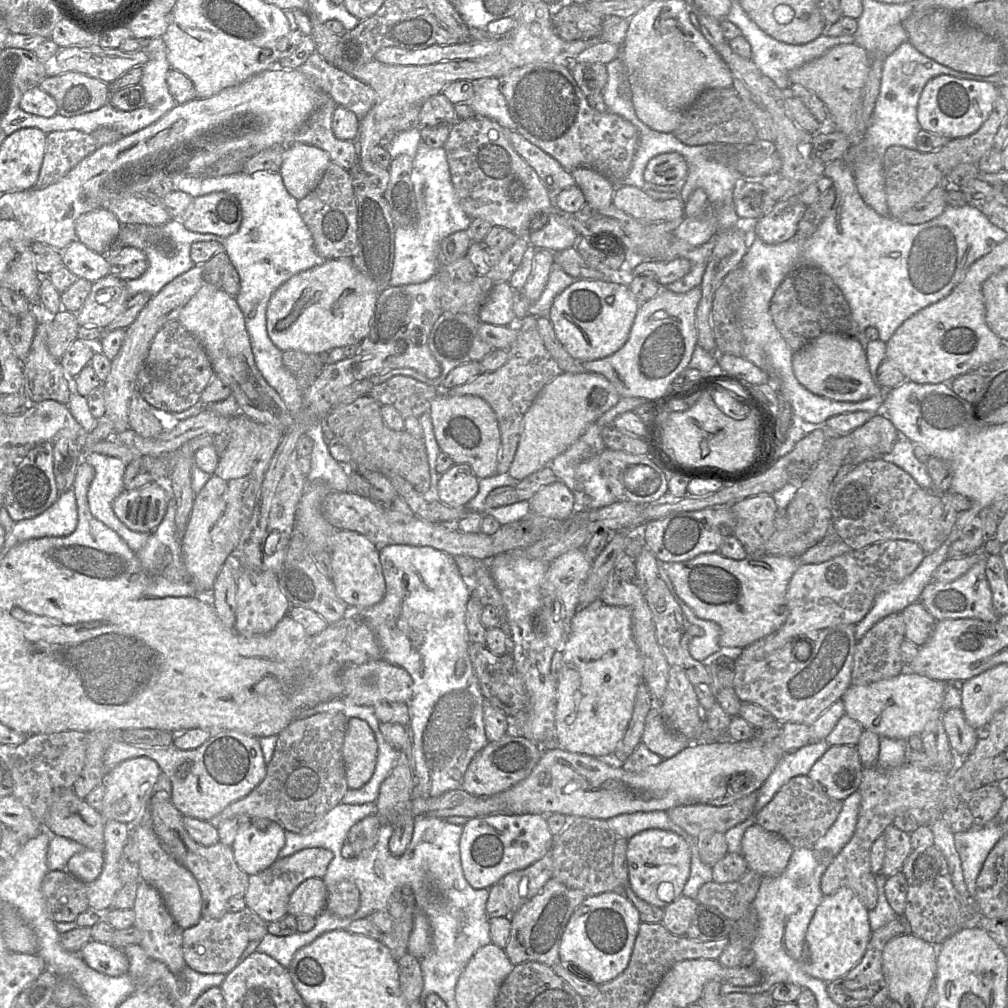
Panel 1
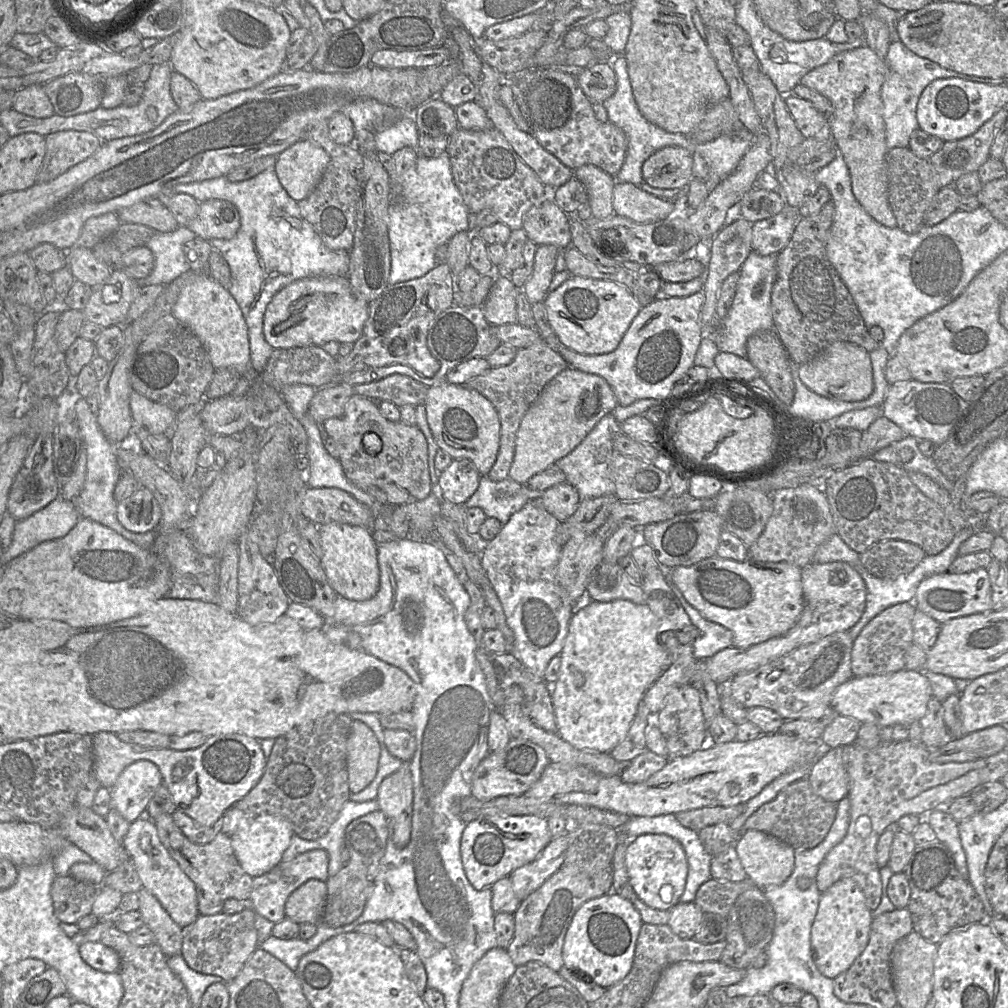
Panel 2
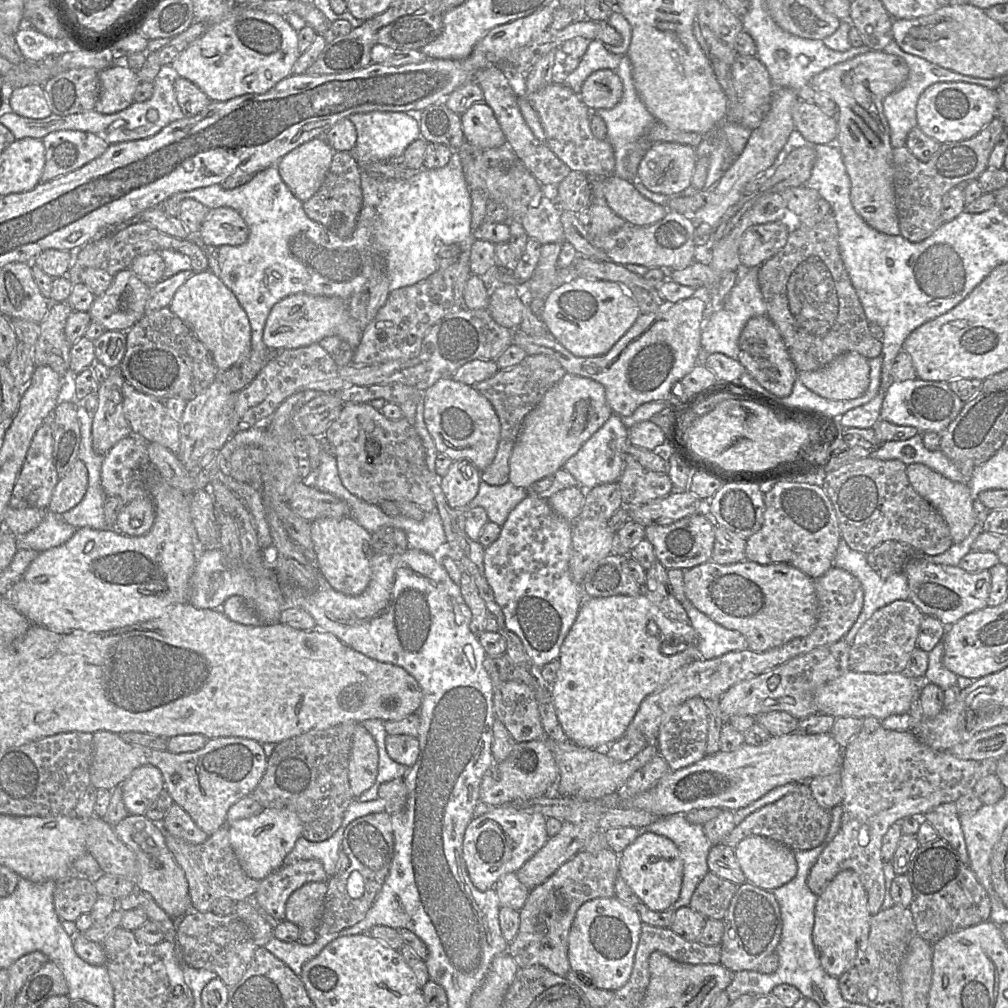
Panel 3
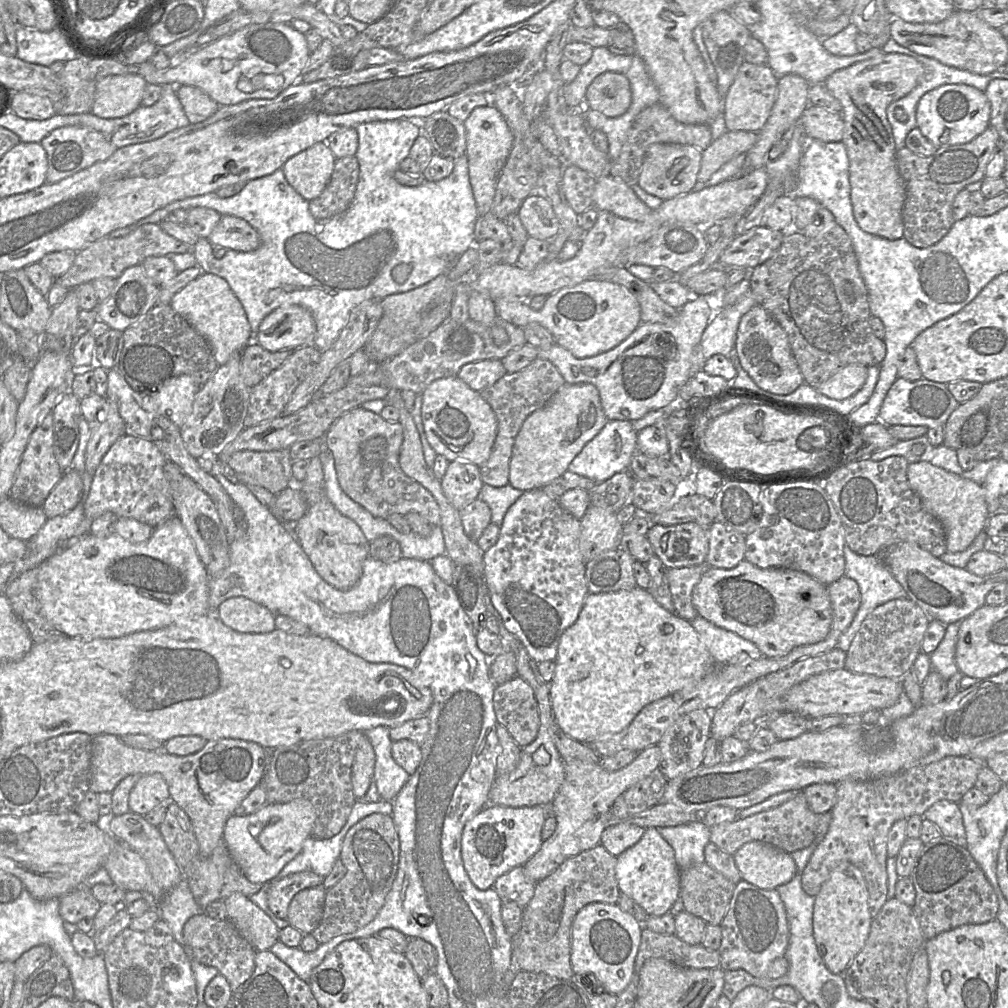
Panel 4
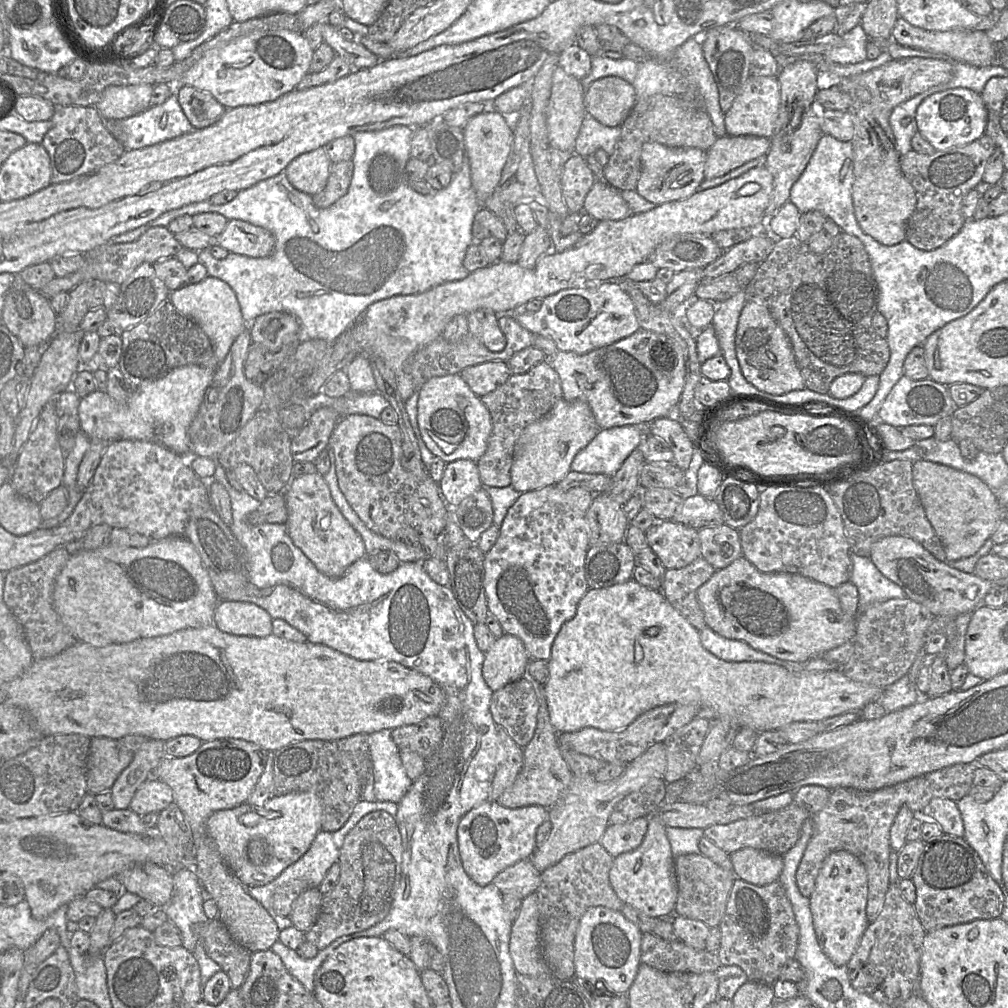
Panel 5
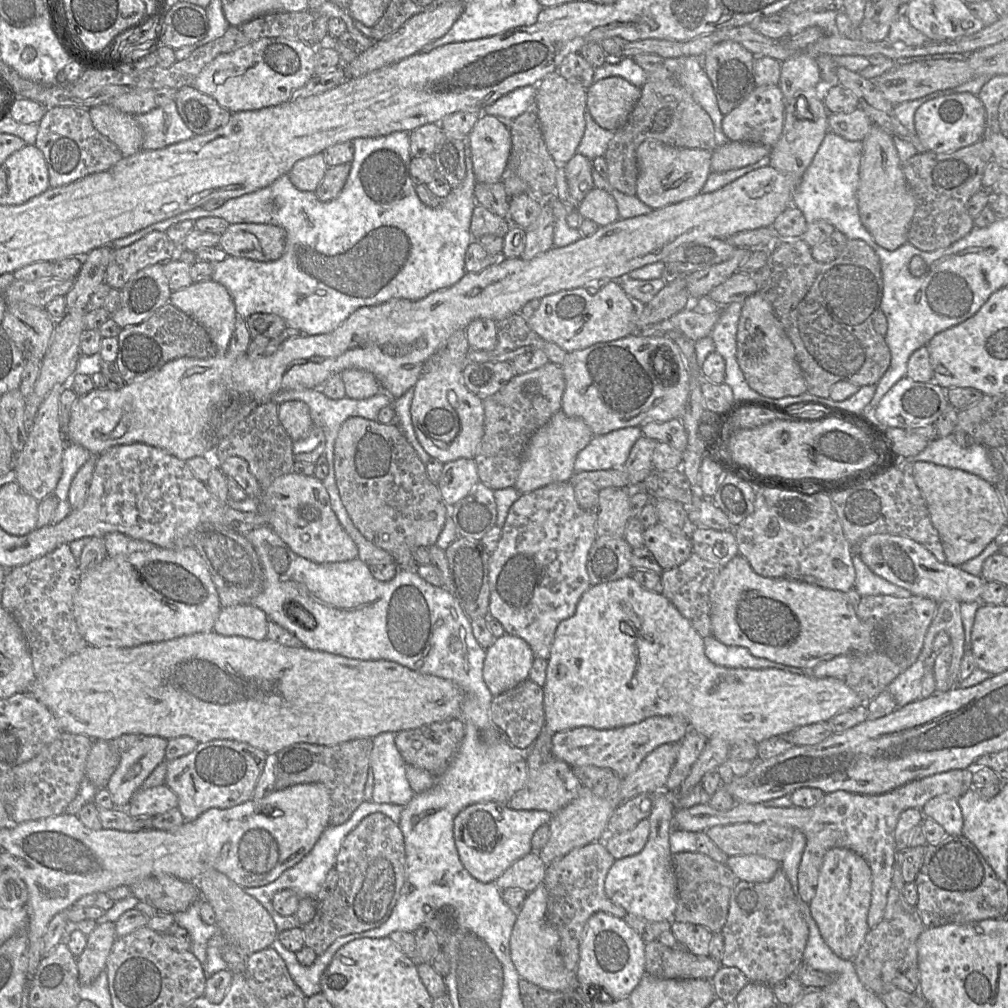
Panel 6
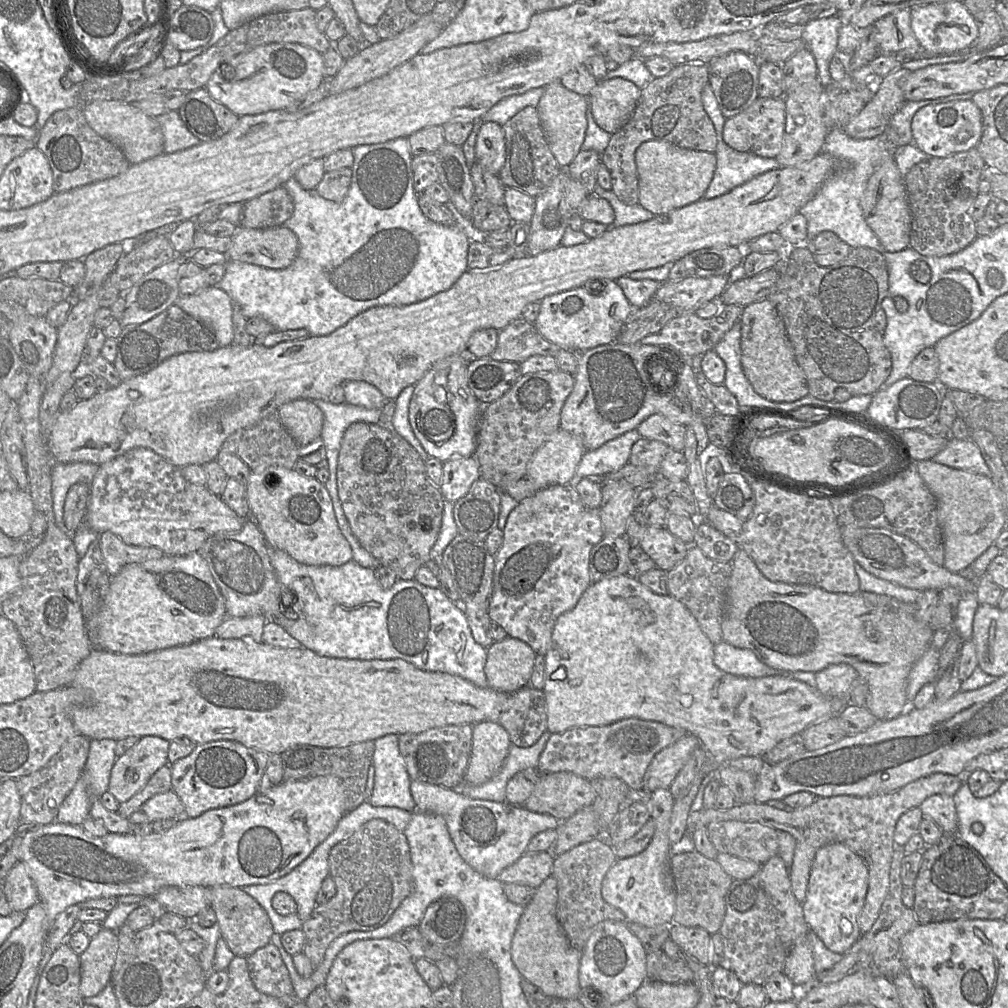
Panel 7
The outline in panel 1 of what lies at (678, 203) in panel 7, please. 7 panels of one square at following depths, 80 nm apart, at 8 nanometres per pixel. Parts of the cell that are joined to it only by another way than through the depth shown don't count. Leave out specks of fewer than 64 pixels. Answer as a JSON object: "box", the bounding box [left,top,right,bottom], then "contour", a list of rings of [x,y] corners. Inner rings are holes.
{"box":[644,153,688,186],"contour":[[[679,153],[660,154],[652,158],[645,170],[644,180],[659,186],[683,183],[688,174],[686,159]]]}

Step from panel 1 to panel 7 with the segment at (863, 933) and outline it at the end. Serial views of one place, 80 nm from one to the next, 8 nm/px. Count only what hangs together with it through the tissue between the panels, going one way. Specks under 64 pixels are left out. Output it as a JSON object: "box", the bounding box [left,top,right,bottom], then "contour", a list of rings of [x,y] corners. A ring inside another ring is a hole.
{"box":[804,842,868,955],"contour":[[[833,842],[819,848],[810,870],[805,901],[804,919],[832,952],[843,955],[856,942],[861,932],[858,917],[868,889],[868,868],[864,860],[848,846]]]}

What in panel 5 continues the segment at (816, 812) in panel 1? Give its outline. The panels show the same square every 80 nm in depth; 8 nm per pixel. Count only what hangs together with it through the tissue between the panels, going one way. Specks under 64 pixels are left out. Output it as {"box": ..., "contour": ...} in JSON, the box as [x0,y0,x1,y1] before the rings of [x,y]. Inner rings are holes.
{"box":[704,802,810,856],"contour":[[[793,802],[779,810],[757,813],[750,818],[740,819],[724,825],[711,825],[704,829],[704,837],[708,838],[727,854],[750,847],[783,856],[795,846],[800,837],[803,823],[810,816],[806,809]]]}

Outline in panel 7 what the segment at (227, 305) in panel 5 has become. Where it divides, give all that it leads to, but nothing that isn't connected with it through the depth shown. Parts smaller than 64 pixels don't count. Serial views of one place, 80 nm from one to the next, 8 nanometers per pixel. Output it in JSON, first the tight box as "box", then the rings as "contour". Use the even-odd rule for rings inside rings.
{"box":[174,285,233,347],"contour":[[[218,285],[208,286],[194,294],[180,295],[174,304],[211,329],[221,347],[233,344],[232,299]]]}

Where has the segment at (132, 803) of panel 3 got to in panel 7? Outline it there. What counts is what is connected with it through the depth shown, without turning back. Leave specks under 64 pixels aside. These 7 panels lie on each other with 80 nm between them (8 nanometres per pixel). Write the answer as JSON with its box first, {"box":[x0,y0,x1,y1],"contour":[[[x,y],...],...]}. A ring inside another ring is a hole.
{"box":[128,791,185,824],"contour":[[[173,791],[159,793],[148,799],[128,818],[131,824],[152,823],[160,819],[184,817],[185,807]]]}

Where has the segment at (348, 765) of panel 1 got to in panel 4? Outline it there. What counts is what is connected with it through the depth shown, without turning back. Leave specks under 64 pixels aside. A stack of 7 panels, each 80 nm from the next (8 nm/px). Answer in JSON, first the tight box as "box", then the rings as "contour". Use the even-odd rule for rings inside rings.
{"box":[351,735,374,799],"contour":[[[363,735],[355,754],[351,772],[353,792],[357,799],[361,799],[366,794],[373,779],[374,766],[373,747],[366,735]]]}

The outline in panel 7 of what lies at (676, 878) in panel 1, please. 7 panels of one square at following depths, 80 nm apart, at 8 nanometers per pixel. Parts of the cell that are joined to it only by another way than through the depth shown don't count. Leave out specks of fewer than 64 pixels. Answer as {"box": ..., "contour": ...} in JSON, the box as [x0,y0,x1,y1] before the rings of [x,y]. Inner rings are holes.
{"box":[601,788,675,927],"contour":[[[659,788],[646,793],[650,817],[655,823],[655,833],[642,852],[616,859],[603,878],[601,896],[605,902],[621,910],[628,921],[655,927],[673,924],[675,912],[675,888],[669,870],[671,842],[668,836],[675,799],[669,788]]]}

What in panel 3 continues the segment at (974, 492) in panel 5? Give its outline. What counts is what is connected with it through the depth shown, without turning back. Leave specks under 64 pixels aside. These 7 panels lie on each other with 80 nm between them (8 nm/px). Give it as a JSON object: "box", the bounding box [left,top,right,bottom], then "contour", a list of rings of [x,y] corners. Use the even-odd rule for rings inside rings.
{"box":[906,463,977,543],"contour":[[[921,463],[908,465],[906,474],[913,489],[944,518],[949,527],[953,543],[962,542],[977,523],[969,486],[951,481]]]}

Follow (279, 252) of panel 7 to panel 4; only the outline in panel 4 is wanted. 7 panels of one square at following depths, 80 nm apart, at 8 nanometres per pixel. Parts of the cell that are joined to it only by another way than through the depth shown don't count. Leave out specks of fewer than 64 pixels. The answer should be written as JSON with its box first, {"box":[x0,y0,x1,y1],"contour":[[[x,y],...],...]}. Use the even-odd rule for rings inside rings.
{"box":[207,215,261,252],"contour":[[[231,215],[221,217],[207,240],[213,246],[238,252],[256,250],[261,244],[258,232],[247,221]]]}

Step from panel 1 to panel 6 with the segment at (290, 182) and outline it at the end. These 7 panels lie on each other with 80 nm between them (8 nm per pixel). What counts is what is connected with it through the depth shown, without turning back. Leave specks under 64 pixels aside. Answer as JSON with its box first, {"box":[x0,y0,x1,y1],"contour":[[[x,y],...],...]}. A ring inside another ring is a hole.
{"box":[287,153,327,192],"contour":[[[318,153],[295,162],[287,175],[297,189],[314,192],[327,168],[323,153]]]}

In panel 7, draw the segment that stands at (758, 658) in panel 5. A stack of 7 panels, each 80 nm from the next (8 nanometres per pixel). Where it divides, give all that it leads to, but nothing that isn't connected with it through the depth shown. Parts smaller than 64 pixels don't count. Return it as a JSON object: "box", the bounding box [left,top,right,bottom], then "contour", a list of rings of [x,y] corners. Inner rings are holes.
{"box":[714,640,817,689],"contour":[[[724,640],[714,645],[714,664],[722,671],[741,677],[782,676],[806,683],[817,689],[814,672],[788,671],[769,667],[753,651],[735,647]]]}

